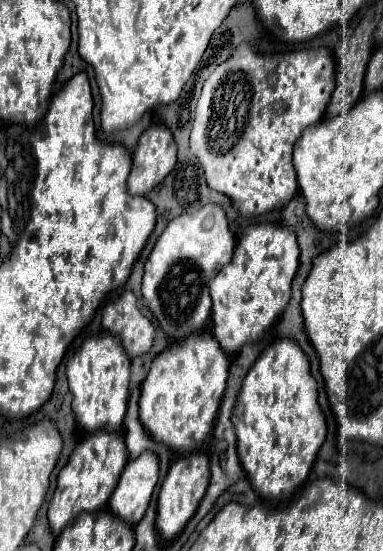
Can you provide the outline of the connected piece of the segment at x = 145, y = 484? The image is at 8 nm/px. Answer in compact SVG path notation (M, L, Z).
M142 453L124 467L124 473L108 501L108 507L124 521L136 525L148 509L152 491L158 483L156 453Z

